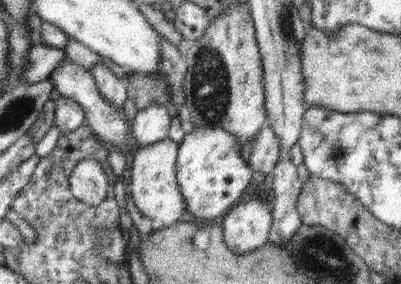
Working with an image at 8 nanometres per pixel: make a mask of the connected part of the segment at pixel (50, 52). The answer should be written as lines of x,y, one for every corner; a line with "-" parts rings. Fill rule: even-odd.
33,45
28,53
29,61
25,65
25,71
21,75
21,84
33,84
49,79
51,73
61,67
66,61
66,53
63,49
49,49
43,45

